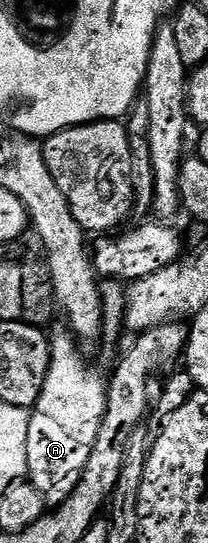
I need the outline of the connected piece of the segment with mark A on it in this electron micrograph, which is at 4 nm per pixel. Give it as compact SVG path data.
M70 330L50 332L51 364L39 400L31 411L27 442L27 475L44 500L61 504L77 485L97 441L107 409L108 380L87 364Z

